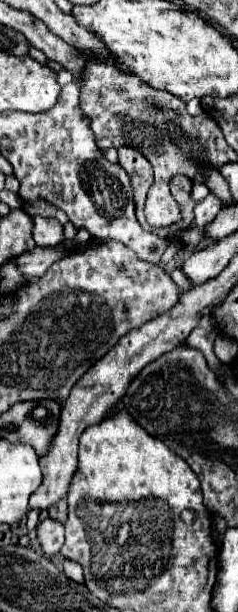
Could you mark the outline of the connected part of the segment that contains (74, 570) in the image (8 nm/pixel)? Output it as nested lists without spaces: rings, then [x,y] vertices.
[[[66,560],[66,562],[64,562],[64,572],[66,572],[66,576],[68,576],[70,580],[76,580],[76,582],[82,582],[82,580],[84,580],[84,576],[82,576],[82,566],[80,566],[78,562]]]

